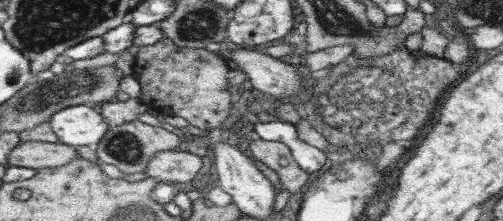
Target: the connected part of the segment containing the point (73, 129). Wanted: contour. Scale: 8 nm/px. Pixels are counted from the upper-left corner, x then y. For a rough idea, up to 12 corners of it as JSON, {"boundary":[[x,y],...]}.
{"boundary":[[66,107],[49,122],[59,141],[96,148],[111,127],[98,107]]}

